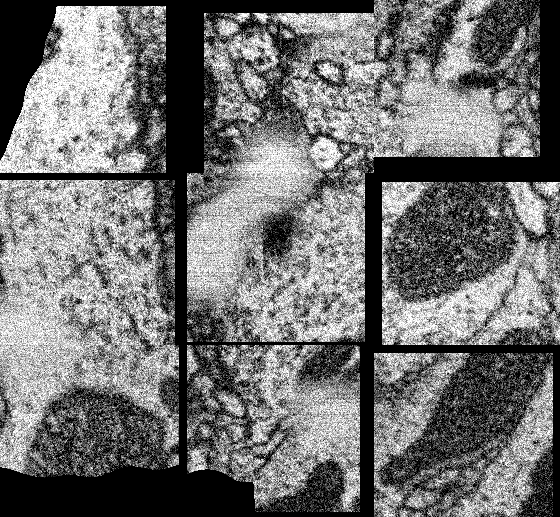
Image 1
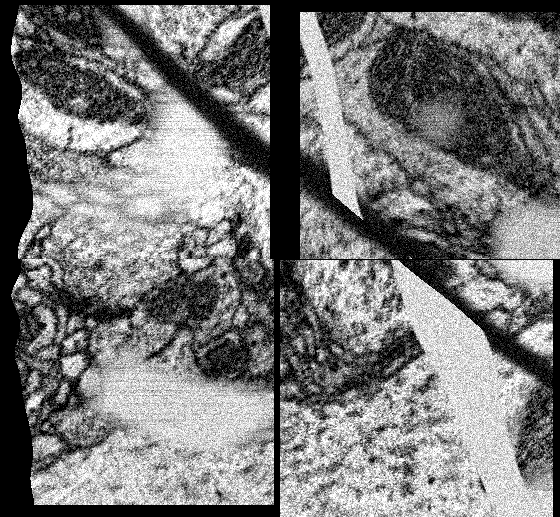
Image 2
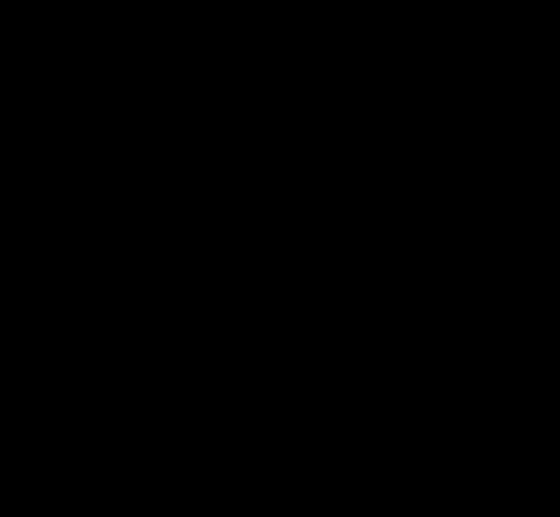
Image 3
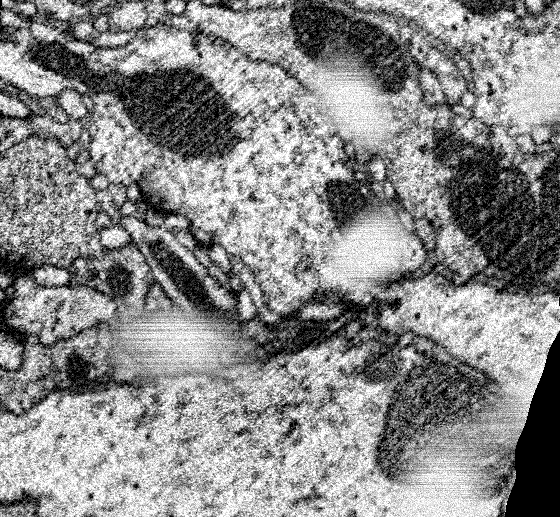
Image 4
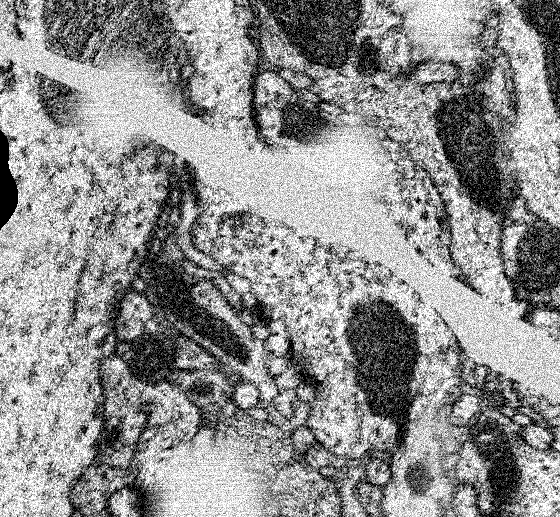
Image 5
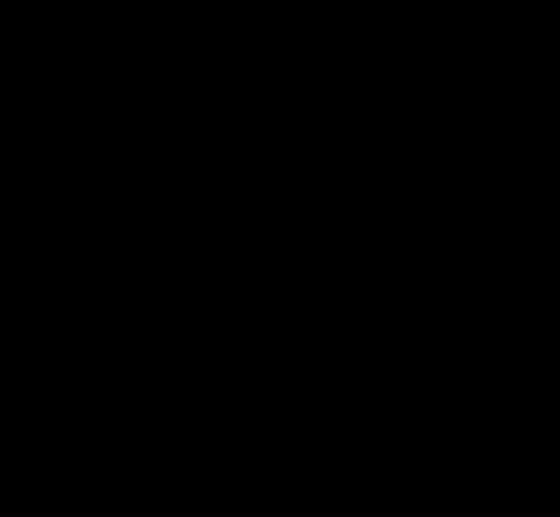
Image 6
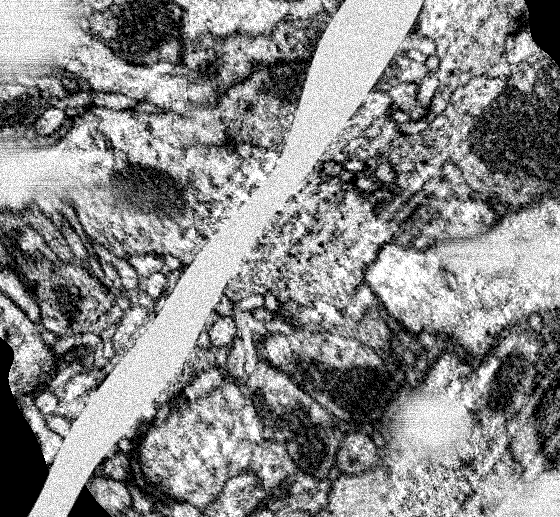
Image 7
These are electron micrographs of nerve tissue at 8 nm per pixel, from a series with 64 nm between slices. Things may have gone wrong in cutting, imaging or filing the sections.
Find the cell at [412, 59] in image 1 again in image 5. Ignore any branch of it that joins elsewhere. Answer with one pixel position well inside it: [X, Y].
[379, 475]

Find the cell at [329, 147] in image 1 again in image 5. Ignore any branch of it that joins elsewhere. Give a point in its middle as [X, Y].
[246, 396]

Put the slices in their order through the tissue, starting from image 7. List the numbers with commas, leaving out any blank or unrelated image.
7, 5, 4, 2, 1

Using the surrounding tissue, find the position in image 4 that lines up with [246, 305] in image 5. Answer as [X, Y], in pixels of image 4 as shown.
[214, 252]

